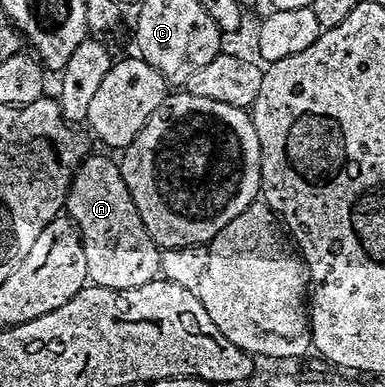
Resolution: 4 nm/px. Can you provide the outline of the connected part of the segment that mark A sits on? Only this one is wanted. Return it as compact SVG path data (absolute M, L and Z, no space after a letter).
M94 153L84 158L71 176L65 215L83 239L87 277L94 286L120 291L145 285L159 275L160 248L145 229L116 160Z

